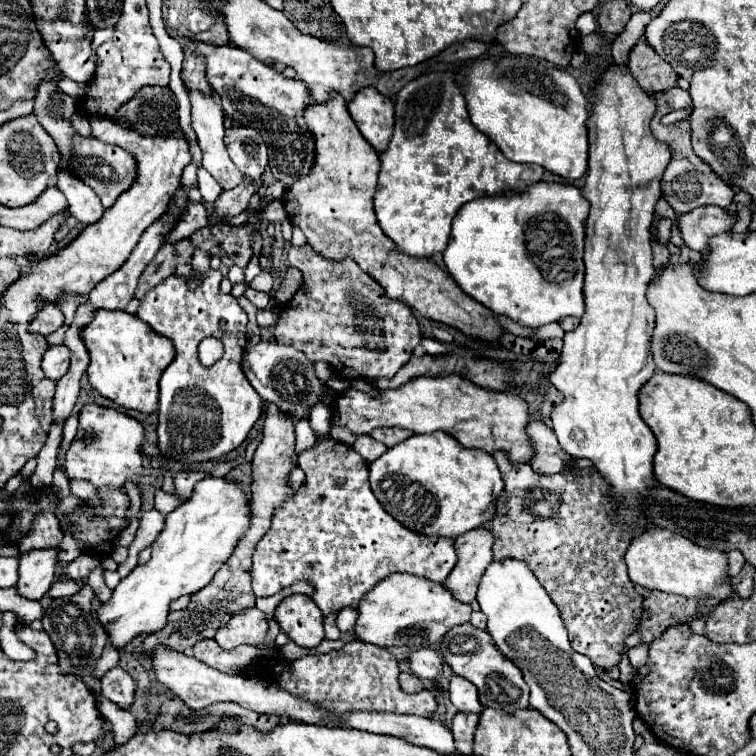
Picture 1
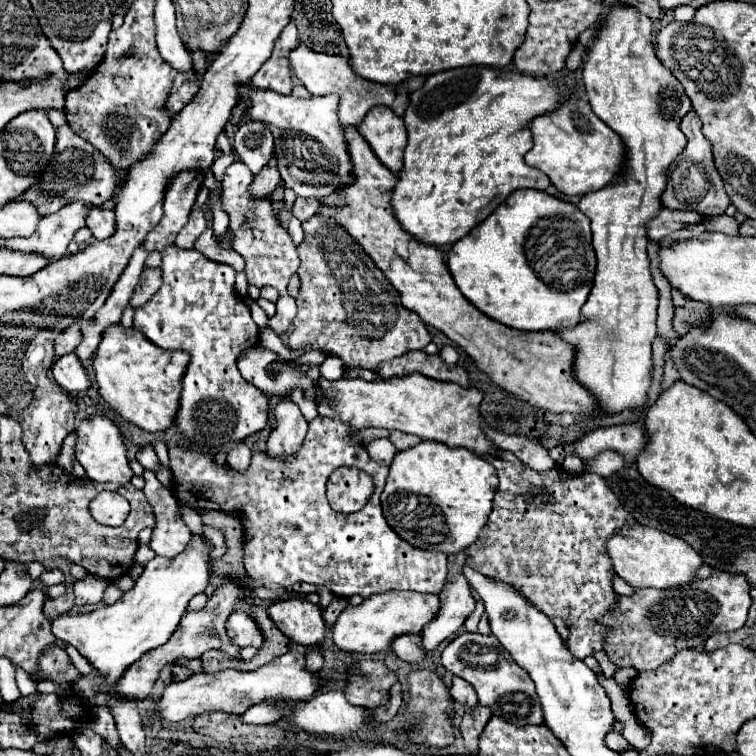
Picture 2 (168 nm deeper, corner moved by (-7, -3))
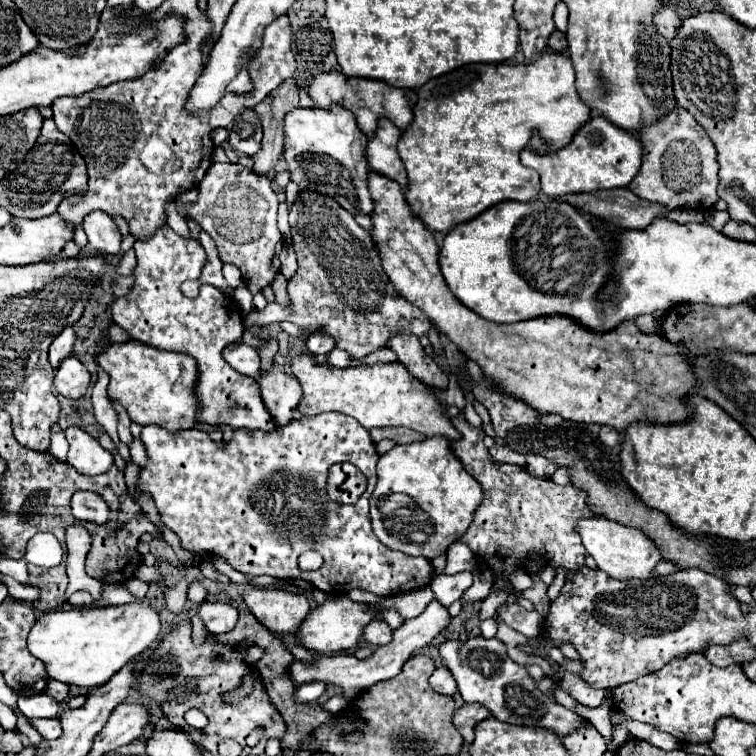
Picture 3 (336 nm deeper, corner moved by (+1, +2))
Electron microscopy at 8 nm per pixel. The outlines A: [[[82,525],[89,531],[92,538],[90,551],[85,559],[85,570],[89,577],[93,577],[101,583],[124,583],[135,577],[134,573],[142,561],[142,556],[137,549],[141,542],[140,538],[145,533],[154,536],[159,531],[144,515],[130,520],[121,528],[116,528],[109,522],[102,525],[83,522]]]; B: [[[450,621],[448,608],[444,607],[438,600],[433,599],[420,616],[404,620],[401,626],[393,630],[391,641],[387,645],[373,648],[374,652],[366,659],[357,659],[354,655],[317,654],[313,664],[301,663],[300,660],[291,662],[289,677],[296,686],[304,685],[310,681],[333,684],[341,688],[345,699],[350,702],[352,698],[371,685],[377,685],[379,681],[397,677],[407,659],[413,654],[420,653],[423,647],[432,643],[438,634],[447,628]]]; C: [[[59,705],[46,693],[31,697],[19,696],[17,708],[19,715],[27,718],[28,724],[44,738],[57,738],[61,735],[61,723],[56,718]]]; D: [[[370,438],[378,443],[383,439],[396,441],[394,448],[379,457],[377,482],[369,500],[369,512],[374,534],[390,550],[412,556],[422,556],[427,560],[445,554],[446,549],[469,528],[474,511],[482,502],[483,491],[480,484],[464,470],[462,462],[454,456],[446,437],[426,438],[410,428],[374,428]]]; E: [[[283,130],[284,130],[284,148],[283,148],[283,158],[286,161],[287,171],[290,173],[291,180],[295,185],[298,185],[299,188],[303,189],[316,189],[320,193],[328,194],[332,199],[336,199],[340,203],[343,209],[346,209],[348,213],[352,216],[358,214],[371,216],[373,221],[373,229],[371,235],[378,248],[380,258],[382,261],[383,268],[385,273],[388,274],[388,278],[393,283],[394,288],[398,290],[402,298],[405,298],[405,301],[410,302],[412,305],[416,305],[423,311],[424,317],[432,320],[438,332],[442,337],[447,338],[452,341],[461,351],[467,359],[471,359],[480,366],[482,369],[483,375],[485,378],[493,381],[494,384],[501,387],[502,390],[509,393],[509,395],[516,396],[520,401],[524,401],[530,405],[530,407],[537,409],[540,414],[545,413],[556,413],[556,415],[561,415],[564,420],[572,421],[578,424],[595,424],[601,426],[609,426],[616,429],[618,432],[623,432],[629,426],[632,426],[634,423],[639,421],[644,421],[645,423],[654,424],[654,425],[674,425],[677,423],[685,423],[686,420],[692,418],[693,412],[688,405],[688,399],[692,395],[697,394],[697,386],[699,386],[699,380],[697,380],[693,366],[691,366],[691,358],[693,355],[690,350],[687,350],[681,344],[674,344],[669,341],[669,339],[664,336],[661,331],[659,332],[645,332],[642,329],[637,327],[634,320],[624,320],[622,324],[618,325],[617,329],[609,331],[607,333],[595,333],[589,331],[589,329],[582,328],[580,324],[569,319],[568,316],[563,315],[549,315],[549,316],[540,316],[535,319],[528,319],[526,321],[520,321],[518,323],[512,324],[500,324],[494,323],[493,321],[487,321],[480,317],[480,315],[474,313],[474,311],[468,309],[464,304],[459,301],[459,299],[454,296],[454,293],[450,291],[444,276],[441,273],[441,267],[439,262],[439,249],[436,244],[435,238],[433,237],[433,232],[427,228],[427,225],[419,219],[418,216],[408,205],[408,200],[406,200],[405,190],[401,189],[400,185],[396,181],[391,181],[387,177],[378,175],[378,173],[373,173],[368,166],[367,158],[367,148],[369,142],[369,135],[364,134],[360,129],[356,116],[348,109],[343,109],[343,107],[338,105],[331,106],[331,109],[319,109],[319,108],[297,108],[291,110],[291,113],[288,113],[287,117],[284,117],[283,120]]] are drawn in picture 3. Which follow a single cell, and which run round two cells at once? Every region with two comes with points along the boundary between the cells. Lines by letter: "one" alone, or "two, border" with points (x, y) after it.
A: one
B: one
C: two, border (55, 718), (35, 717), (27, 720)
D: two, border (427, 438), (412, 442), (397, 444)
E: two, border (370, 170), (367, 176), (367, 183), (373, 203), (371, 215)

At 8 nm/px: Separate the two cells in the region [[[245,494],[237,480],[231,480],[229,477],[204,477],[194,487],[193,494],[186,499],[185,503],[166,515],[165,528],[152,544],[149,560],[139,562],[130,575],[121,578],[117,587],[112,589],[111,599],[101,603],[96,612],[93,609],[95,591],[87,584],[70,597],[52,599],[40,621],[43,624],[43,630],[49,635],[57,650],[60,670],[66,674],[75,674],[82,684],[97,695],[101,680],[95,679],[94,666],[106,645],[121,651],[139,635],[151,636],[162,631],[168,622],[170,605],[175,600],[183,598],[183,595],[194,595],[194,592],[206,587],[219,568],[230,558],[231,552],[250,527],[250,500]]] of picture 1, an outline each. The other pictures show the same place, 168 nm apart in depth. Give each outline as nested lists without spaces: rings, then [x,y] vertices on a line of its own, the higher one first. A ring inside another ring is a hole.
[[[206,476],[197,483],[185,503],[166,515],[165,528],[152,544],[149,560],[139,562],[130,575],[121,578],[117,587],[112,589],[111,599],[101,603],[96,611],[97,619],[107,632],[109,645],[114,650],[126,649],[139,635],[151,636],[162,631],[168,622],[170,605],[183,598],[183,595],[194,595],[194,592],[213,580],[215,573],[230,558],[231,552],[250,527],[250,500],[245,494],[237,480]]]
[[[84,584],[79,592],[74,592],[70,597],[52,599],[40,621],[43,624],[43,630],[49,635],[57,650],[60,670],[66,674],[75,674],[82,684],[97,695],[100,691],[101,680],[95,679],[94,666],[109,642],[107,632],[103,630],[93,609],[95,597],[95,591]]]

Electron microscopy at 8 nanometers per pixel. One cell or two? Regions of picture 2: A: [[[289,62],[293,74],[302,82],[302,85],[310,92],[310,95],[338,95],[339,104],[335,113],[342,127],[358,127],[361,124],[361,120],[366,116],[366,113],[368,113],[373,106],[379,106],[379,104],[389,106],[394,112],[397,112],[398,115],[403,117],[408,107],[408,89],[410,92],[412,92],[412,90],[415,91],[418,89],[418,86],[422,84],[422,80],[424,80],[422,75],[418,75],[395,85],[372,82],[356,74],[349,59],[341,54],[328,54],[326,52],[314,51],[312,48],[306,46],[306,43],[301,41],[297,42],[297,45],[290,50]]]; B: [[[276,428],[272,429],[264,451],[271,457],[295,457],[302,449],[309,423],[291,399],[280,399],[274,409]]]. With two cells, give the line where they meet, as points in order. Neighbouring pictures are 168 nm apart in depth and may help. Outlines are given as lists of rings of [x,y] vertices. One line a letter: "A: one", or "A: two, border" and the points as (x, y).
A: one
B: one

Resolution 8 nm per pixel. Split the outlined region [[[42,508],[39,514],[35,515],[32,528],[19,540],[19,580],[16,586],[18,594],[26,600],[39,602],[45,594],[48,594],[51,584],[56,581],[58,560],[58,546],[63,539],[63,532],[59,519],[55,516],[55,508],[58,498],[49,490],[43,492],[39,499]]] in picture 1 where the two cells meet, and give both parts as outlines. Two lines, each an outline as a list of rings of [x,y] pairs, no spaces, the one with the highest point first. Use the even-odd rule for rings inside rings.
[[[47,490],[43,492],[38,502],[42,510],[35,515],[32,528],[27,535],[20,538],[18,546],[20,554],[34,551],[34,549],[58,548],[63,539],[59,519],[55,516],[58,498]]]
[[[58,548],[34,549],[19,554],[18,594],[26,600],[39,602],[48,594],[51,584],[56,581]]]

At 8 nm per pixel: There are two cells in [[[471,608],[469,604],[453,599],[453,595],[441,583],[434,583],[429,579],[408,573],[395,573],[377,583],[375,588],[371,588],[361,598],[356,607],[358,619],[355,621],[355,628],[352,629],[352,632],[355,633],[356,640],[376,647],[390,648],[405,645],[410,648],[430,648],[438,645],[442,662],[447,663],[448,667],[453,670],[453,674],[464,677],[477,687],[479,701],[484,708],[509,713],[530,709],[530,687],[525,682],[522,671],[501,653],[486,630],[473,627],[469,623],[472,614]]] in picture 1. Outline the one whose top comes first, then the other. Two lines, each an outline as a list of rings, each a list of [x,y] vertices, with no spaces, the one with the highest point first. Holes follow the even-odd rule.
[[[395,573],[389,575],[375,588],[367,591],[356,607],[355,639],[376,647],[394,646],[421,648],[439,645],[445,634],[456,625],[471,621],[472,607],[453,599],[453,595],[441,583],[429,579]]]
[[[469,622],[456,625],[445,634],[438,646],[442,662],[447,663],[453,674],[464,677],[477,687],[479,701],[484,708],[509,713],[530,709],[530,687],[525,682],[522,671],[501,653],[486,630],[473,627]]]

